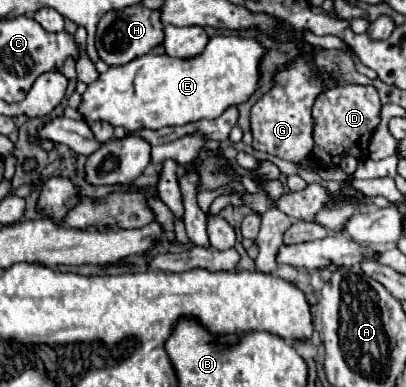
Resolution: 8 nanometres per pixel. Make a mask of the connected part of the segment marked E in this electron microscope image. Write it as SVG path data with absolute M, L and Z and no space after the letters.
M213 36L205 46L203 54L189 60L171 58L167 54L163 56L145 54L131 60L129 64L111 66L107 72L99 74L99 78L91 82L83 92L79 114L89 124L107 122L111 126L123 126L127 132L135 132L143 128L157 130L165 126L191 124L193 120L201 120L201 118L217 118L225 108L245 102L255 92L259 80L257 66L261 56L263 56L263 48L259 42L239 36Z

